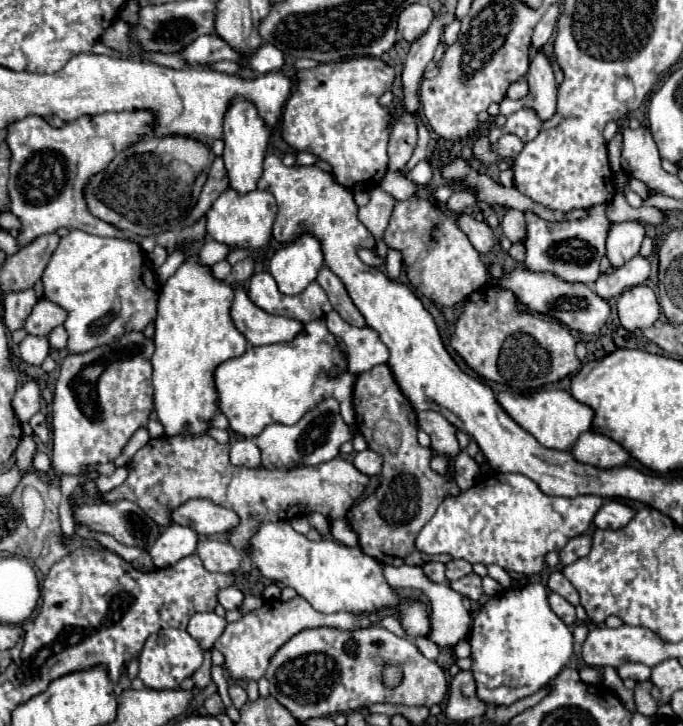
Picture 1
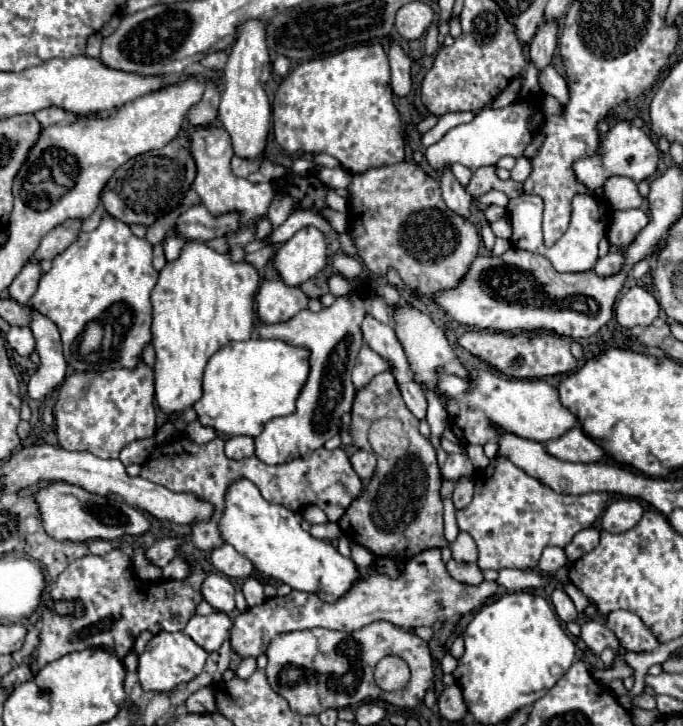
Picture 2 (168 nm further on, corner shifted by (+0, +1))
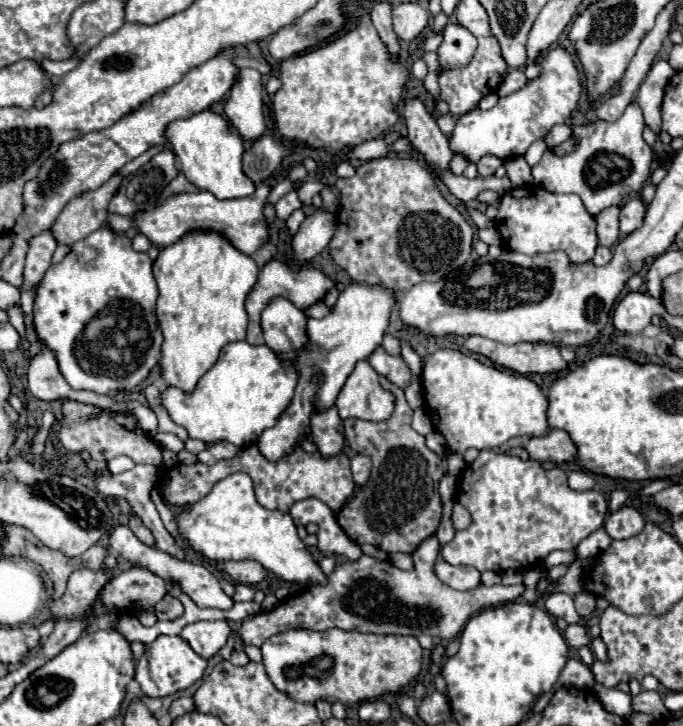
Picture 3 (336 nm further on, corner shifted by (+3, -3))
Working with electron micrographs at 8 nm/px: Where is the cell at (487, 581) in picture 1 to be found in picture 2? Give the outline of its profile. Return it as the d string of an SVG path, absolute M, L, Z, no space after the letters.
M449 560L447 572L451 574L451 578L455 578L461 584L481 584L484 580L483 572L479 570L477 564L465 564L465 562Z

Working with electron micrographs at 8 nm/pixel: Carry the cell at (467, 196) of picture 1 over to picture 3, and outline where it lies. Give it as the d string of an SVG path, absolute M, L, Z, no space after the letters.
M484 156L484 158L478 162L478 174L480 174L482 178L492 176L500 164L502 164L502 160L500 160L500 158L494 158L494 156Z

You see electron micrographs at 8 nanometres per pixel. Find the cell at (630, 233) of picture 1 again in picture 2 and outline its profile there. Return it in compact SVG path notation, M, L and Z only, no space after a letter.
M641 208L613 212L609 230L607 230L607 238L613 246L627 248L635 240L635 234L639 234L639 230L643 226L647 226L647 222L649 222L649 218Z

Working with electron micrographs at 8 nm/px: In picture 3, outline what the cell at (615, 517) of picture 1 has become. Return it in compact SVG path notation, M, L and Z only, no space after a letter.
M624 505L606 518L604 528L612 540L624 540L636 536L644 528L644 518L636 508Z

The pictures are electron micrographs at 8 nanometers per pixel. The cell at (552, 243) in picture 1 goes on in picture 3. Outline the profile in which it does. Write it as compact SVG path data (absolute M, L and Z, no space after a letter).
M540 186L514 188L502 196L494 224L502 234L504 246L520 254L534 256L562 250L572 264L580 264L590 262L596 250L596 220L584 210L578 194L552 194Z

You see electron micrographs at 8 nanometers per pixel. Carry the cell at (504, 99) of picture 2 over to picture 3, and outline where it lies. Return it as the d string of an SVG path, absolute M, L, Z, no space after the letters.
M510 70L508 76L504 78L504 82L502 82L500 88L498 88L498 96L504 98L504 94L512 94L512 92L520 90L520 86L524 86L526 82L528 82L528 78L524 76L524 72L520 72L520 70Z

